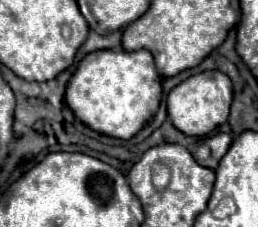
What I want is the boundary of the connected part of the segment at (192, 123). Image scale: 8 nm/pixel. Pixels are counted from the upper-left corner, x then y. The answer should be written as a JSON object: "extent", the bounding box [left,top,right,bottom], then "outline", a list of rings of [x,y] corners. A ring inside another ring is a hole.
{"extent":[167,70,231,136],"outline":[[[207,70],[195,76],[189,76],[179,86],[175,86],[167,96],[167,114],[177,130],[187,136],[207,136],[215,128],[227,122],[231,106],[231,80],[219,70]]]}

